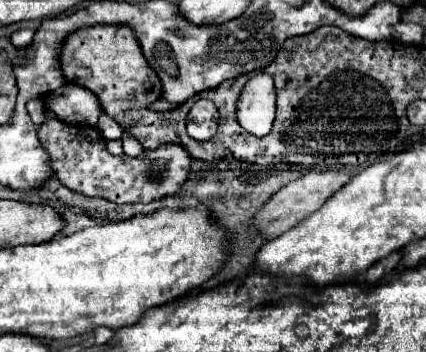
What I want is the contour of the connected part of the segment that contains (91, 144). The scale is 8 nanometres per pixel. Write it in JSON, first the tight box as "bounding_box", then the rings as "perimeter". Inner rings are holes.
{"bounding_box":[39,119,191,203],"perimeter":[[[49,119],[39,127],[39,139],[51,155],[51,167],[65,187],[71,191],[105,197],[113,203],[151,203],[165,195],[181,191],[191,171],[191,155],[179,143],[163,143],[157,149],[147,149],[139,157],[111,155],[105,149],[105,139],[95,127],[69,125],[59,119]]]}

